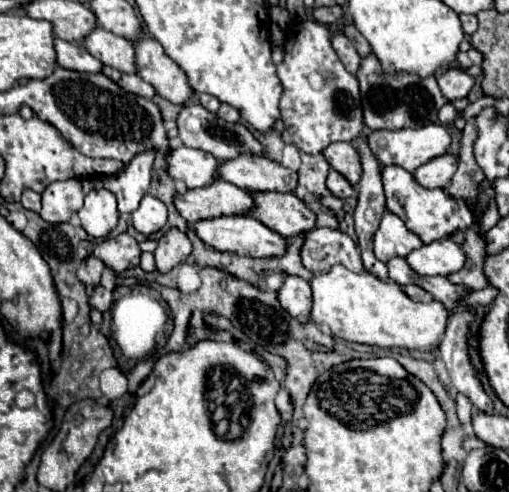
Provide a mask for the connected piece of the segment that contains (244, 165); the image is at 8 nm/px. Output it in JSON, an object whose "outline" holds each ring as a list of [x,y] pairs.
{"outline":[[[238,156],[218,166],[218,176],[242,190],[292,192],[298,182],[294,170],[268,160],[266,156]]]}

